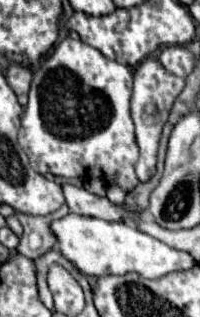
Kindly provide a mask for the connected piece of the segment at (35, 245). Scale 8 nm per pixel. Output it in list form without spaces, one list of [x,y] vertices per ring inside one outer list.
[[[65,204],[59,210],[55,210],[53,214],[45,214],[45,216],[17,212],[17,218],[23,226],[23,236],[21,236],[21,244],[17,246],[17,252],[21,252],[23,256],[27,256],[31,260],[37,260],[37,258],[41,258],[41,254],[49,252],[55,246],[55,238],[49,230],[49,222],[65,216],[67,212],[69,212],[69,208]]]

